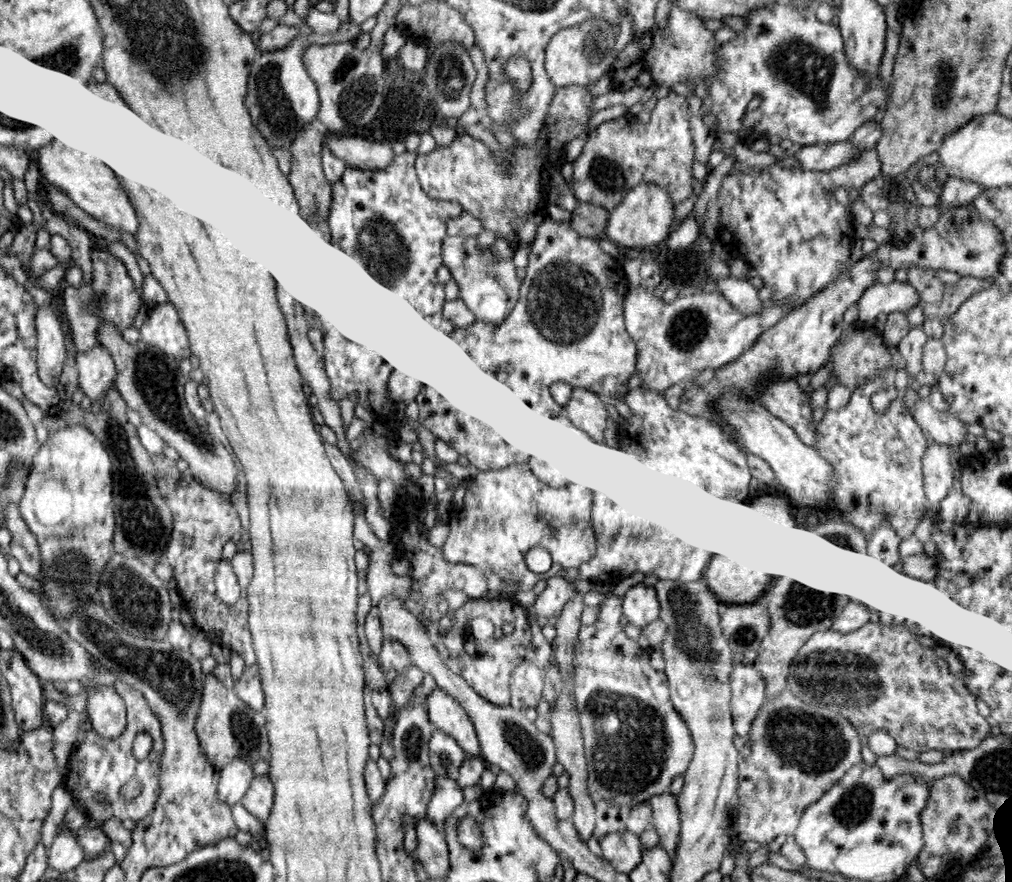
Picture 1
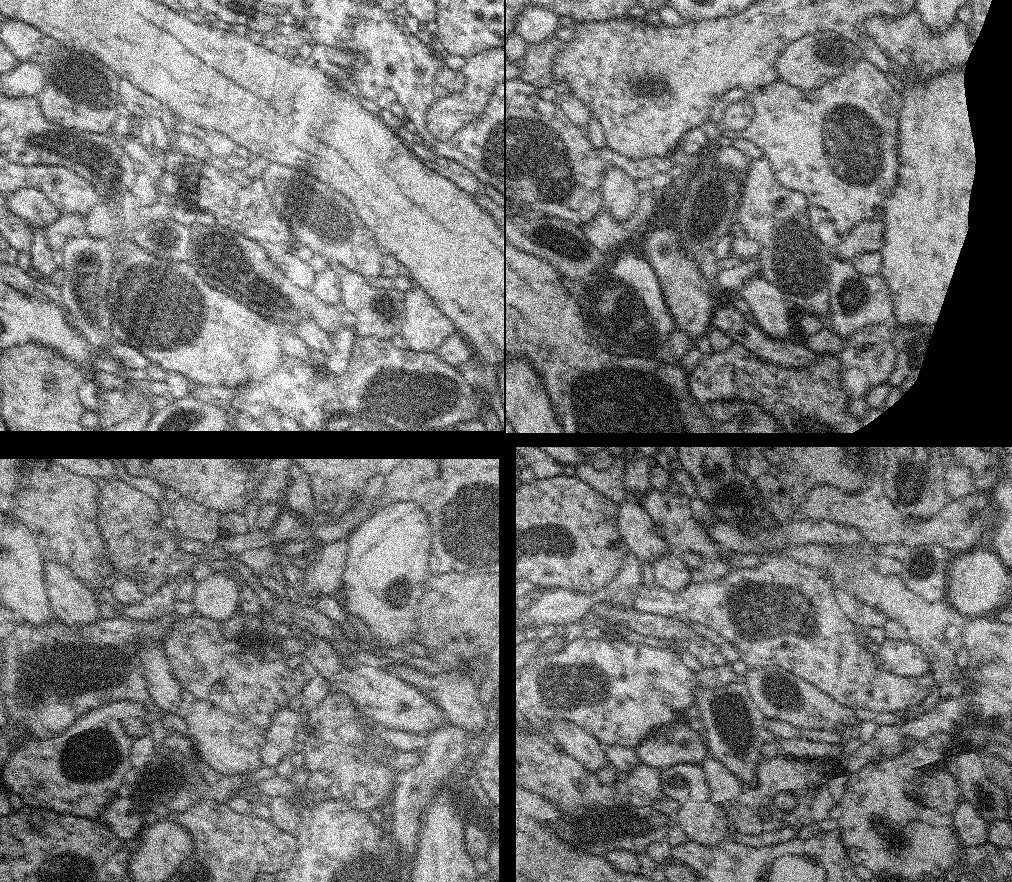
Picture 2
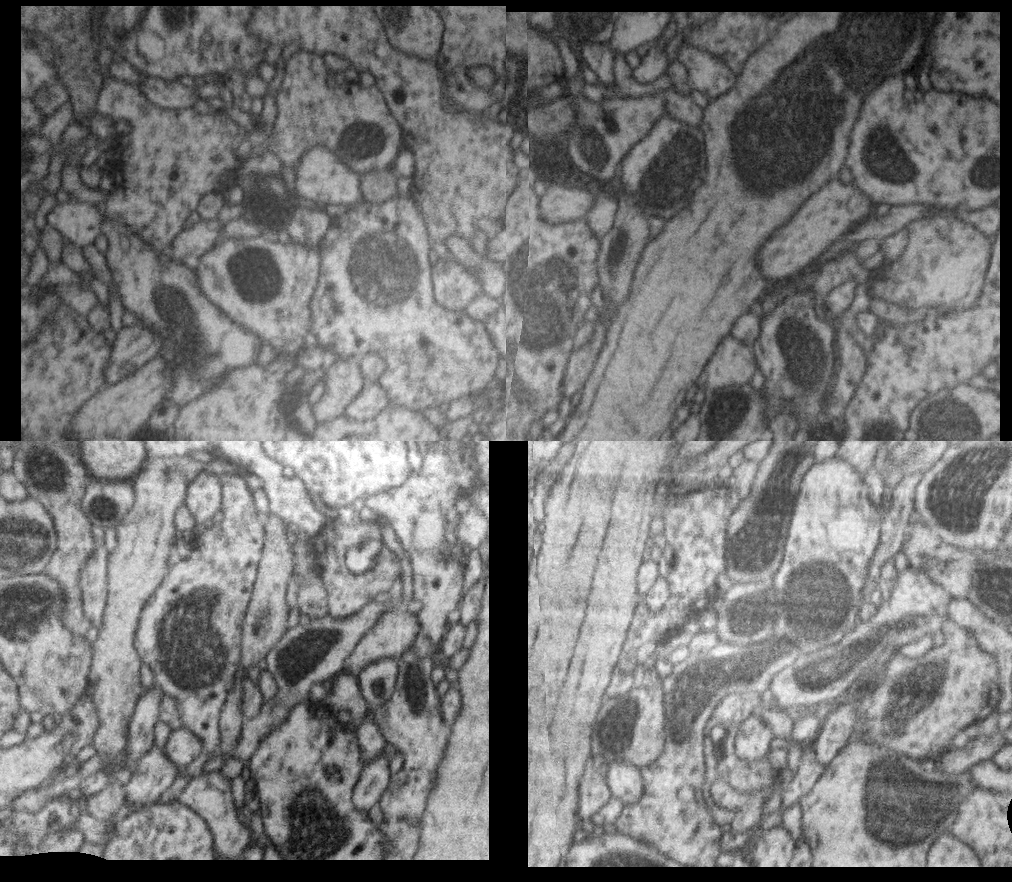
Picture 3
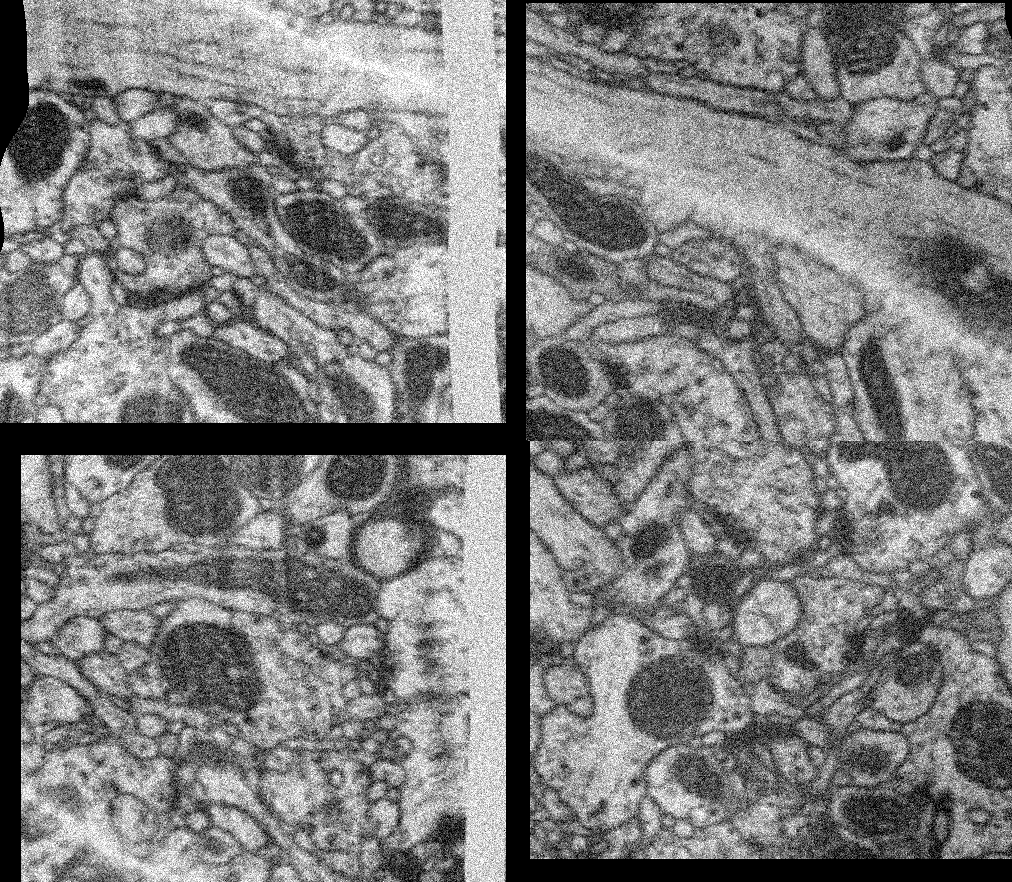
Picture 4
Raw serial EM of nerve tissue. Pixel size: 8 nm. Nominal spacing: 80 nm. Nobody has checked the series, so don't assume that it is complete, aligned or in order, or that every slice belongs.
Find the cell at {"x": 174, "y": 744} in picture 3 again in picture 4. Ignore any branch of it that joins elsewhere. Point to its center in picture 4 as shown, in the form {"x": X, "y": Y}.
{"x": 104, "y": 671}

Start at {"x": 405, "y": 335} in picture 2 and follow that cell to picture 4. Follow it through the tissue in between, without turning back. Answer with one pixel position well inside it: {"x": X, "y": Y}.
{"x": 668, "y": 206}

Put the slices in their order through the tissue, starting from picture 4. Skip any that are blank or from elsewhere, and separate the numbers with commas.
4, 1, 3, 2

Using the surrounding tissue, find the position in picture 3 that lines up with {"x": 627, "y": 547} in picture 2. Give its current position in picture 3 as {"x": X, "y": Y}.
{"x": 163, "y": 799}

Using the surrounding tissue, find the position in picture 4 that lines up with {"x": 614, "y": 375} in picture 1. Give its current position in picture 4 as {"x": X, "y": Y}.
{"x": 599, "y": 649}

